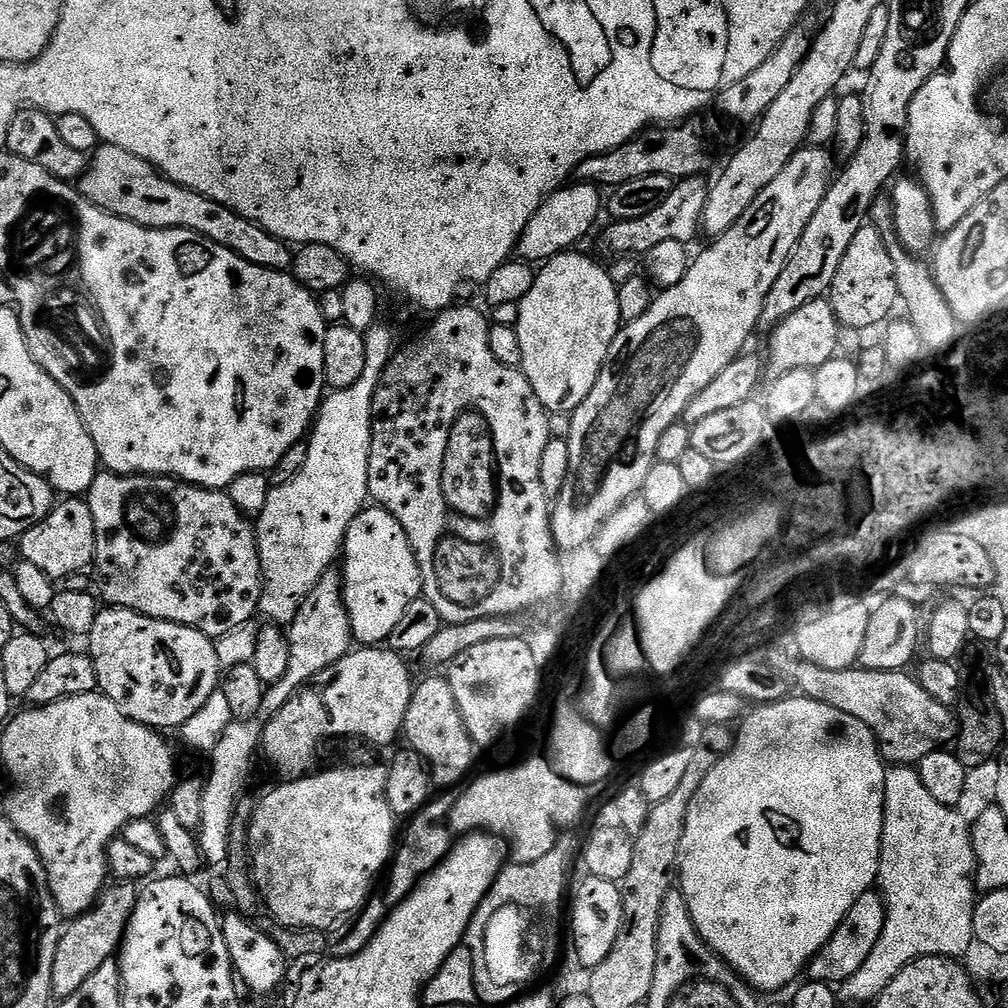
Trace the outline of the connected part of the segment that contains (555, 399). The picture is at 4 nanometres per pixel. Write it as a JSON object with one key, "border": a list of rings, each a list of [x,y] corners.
{"border":[[[565,250],[553,256],[536,272],[530,294],[519,302],[520,313],[514,325],[518,334],[518,346],[522,346],[520,368],[530,382],[534,394],[549,413],[571,414],[594,390],[598,374],[606,362],[606,354],[620,333],[622,323],[619,316],[619,287],[611,280],[609,269],[595,264],[592,256],[573,250]]]}

